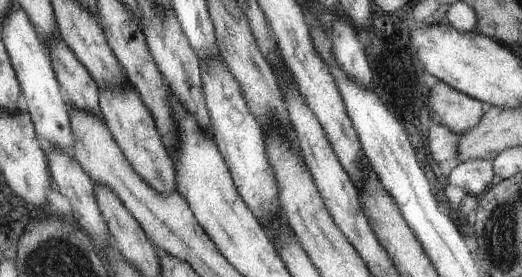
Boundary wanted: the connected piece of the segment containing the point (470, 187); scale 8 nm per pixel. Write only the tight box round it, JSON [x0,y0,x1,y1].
[447,159,494,195]

